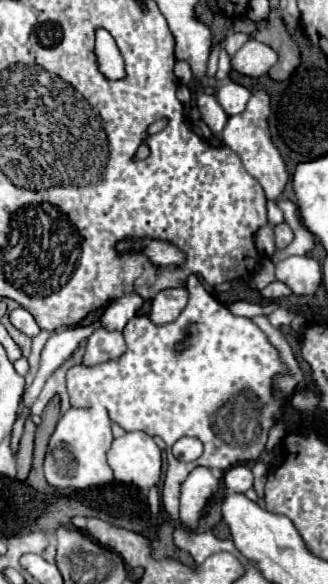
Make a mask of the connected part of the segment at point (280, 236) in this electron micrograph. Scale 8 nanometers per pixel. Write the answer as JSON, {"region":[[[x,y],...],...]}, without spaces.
{"region":[[[285,222],[277,224],[277,226],[275,226],[275,236],[273,236],[273,240],[275,240],[277,250],[287,248],[287,246],[291,244],[291,240],[293,240],[293,232],[291,232],[289,224],[285,224]]]}

